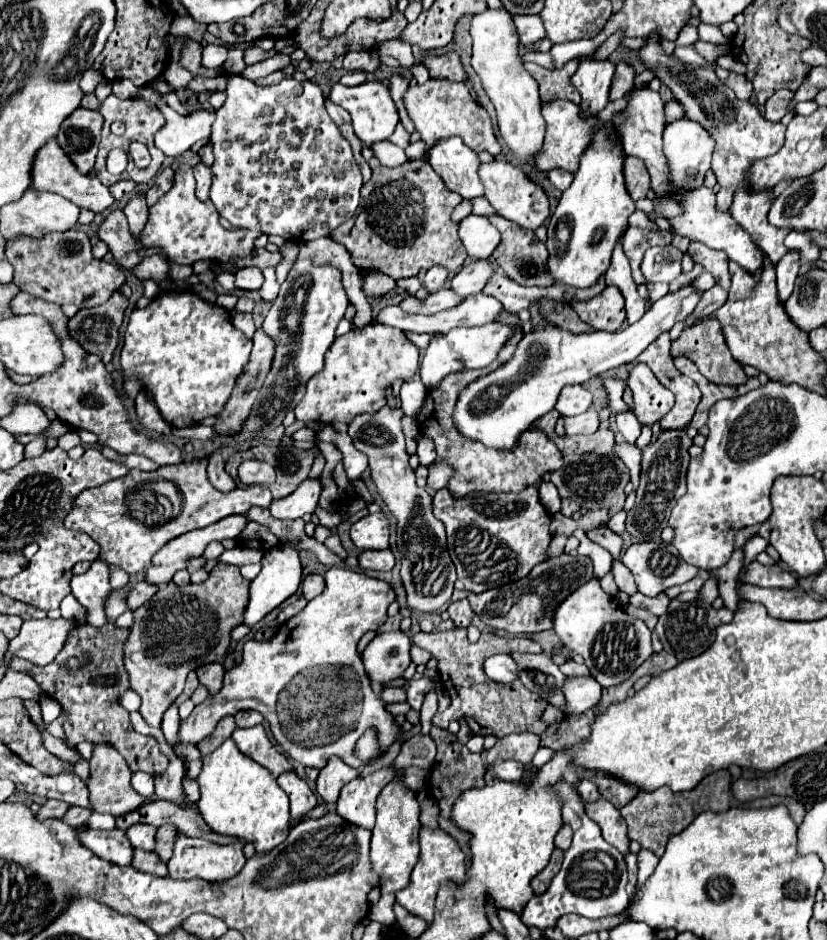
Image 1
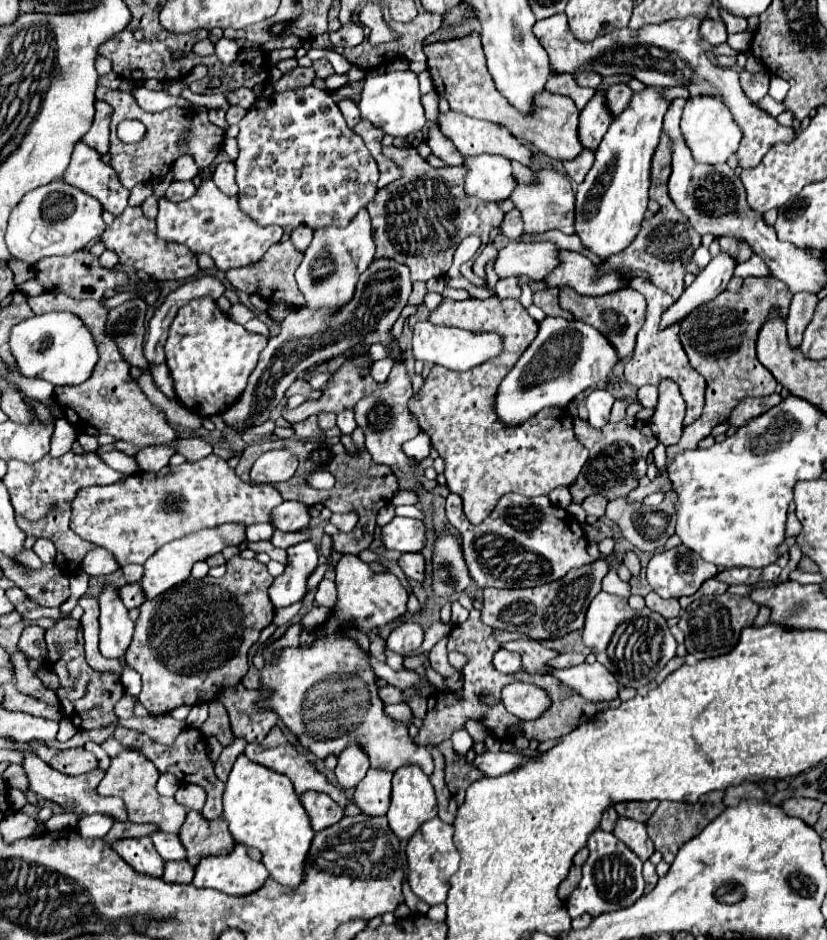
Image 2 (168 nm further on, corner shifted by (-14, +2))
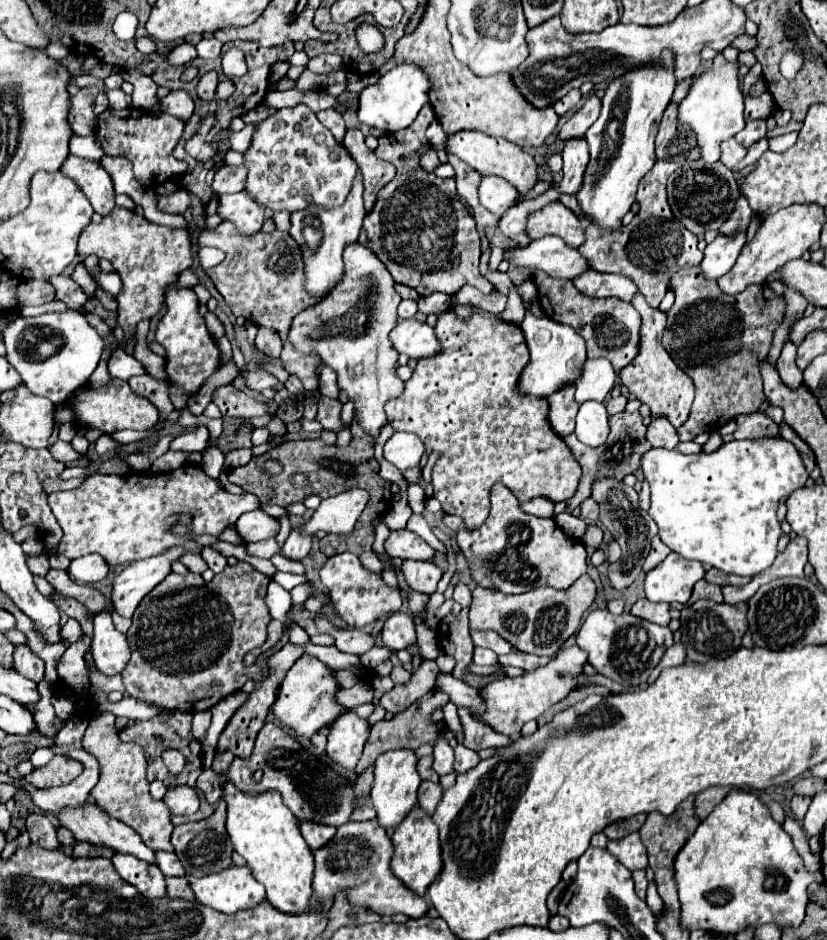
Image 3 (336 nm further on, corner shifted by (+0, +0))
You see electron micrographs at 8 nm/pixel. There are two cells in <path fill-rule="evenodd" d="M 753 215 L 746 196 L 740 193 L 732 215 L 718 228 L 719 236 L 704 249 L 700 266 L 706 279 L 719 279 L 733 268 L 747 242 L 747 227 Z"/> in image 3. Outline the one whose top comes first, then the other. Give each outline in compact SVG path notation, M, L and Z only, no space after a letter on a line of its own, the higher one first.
M740 193L732 215L729 216L729 219L725 220L718 230L720 234L728 235L729 233L736 232L736 230L744 229L748 227L753 215L754 212L746 196Z
M747 227L736 232L720 234L707 244L700 262L706 279L719 279L733 268L737 257L747 242Z

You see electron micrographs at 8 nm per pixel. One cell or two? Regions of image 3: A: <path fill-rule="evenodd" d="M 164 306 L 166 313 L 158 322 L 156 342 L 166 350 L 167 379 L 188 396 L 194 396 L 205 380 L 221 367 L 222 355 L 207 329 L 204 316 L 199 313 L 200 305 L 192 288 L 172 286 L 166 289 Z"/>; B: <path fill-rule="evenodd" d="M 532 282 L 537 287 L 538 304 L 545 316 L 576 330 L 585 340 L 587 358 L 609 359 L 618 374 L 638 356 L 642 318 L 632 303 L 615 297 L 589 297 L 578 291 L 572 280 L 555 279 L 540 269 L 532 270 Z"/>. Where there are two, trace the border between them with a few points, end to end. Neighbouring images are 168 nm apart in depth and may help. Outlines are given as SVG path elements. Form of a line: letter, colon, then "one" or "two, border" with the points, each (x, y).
A: one
B: one

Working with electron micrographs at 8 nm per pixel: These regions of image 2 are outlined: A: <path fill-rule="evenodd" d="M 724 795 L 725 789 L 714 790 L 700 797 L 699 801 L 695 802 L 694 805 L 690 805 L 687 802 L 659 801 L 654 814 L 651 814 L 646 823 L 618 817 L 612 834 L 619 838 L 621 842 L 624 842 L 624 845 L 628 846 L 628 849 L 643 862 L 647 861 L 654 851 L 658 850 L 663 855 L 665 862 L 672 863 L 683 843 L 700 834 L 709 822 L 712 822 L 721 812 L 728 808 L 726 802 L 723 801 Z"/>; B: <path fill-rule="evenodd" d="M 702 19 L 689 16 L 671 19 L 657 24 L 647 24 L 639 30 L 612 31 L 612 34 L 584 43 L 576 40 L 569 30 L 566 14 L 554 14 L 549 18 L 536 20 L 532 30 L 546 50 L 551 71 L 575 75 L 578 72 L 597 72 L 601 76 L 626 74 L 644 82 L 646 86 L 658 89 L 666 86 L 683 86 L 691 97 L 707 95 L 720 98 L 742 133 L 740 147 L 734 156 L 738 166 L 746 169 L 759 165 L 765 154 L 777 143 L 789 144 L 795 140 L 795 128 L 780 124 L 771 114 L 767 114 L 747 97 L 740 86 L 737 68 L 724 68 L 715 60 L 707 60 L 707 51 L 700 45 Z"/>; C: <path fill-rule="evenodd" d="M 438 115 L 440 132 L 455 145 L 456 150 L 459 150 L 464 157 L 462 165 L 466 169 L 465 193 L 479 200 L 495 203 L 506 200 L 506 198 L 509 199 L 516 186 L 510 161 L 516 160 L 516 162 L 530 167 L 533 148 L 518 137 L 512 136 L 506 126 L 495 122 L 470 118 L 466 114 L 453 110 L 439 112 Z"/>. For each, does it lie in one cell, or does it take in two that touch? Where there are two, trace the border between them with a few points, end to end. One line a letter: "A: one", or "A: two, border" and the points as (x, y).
A: two, border (646, 823), (645, 830), (655, 850)
B: one
C: two, border (464, 157), (487, 152), (502, 155), (509, 161)

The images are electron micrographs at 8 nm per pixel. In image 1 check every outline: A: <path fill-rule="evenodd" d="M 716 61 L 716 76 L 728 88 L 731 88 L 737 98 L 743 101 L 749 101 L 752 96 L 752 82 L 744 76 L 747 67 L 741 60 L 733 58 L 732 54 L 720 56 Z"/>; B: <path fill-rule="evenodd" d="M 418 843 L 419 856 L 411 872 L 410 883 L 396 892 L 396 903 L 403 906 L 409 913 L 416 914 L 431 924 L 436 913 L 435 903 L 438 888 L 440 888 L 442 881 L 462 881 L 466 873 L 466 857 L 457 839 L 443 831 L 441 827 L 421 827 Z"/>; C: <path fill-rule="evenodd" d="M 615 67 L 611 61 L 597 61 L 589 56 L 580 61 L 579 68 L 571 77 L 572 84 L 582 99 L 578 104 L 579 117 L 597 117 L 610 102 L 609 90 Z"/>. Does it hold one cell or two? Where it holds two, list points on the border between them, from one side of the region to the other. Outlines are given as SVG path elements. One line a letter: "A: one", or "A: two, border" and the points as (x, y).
A: two, border (717, 67), (722, 66), (743, 75)
B: one
C: one

